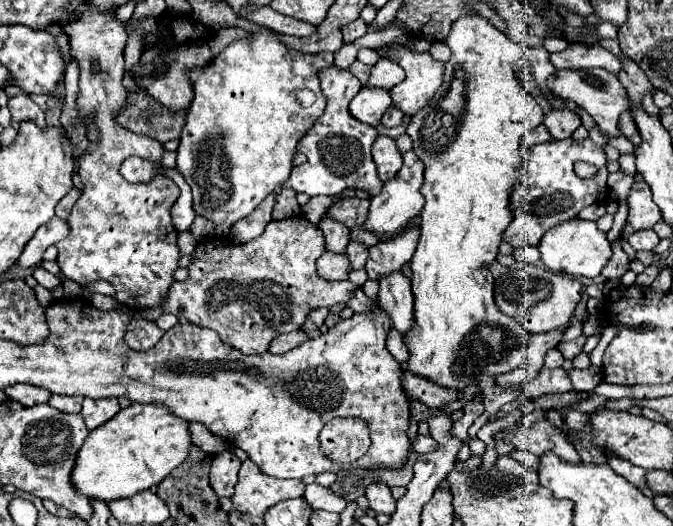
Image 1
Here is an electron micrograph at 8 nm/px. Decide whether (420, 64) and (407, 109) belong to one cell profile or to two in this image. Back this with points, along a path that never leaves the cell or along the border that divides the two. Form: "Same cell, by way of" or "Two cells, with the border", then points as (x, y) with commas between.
Same cell, by way of (425, 80)

